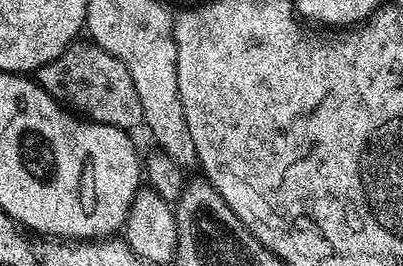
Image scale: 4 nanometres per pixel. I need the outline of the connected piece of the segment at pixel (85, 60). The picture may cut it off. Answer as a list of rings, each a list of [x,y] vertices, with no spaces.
[[[79,40],[68,46],[61,57],[49,60],[49,64],[34,71],[33,77],[41,88],[45,88],[45,92],[90,121],[116,126],[128,132],[142,123],[141,100],[137,96],[137,88],[133,88],[129,68],[90,40]]]

